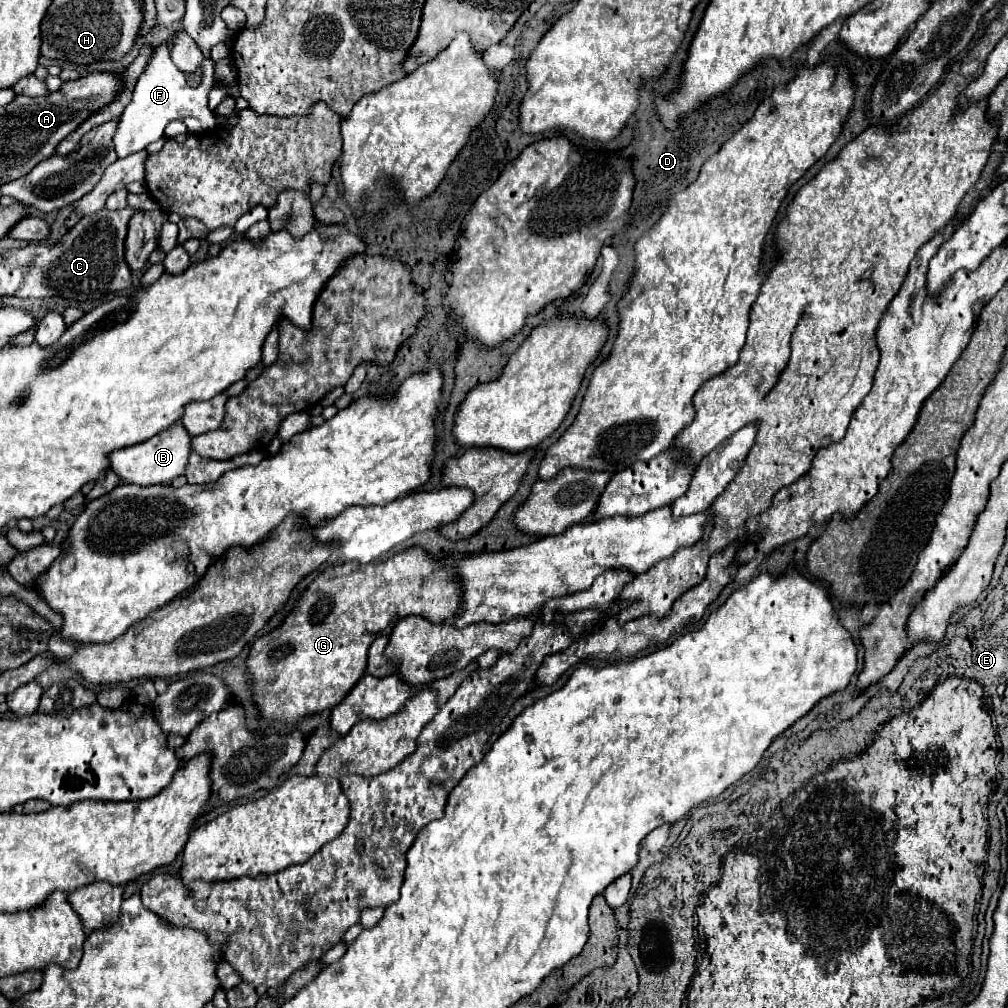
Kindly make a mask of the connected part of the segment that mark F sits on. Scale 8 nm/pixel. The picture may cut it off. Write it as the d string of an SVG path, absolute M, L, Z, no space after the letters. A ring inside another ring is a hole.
M175 33L153 47L153 55L143 75L139 77L139 83L135 85L131 101L125 107L125 111L135 111L135 113L121 113L119 117L119 125L113 135L113 149L117 157L127 157L131 153L145 149L149 143L157 141L163 135L163 129L175 119L183 121L189 127L189 133L195 133L195 135L215 129L215 115L209 111L208 107L208 95L211 91L215 62L211 59L204 59L201 65L203 81L197 89L191 89L185 81L185 73L179 71L171 59L173 37Z

